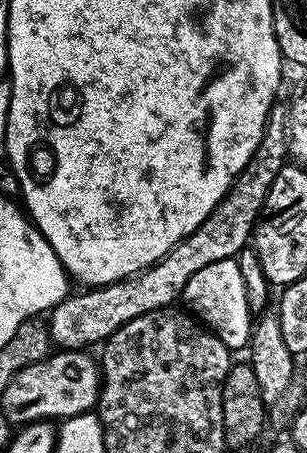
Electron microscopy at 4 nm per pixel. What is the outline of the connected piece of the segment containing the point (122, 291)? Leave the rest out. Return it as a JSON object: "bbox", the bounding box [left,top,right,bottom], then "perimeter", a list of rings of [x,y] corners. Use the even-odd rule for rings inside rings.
{"bbox":[46,105,288,350],"perimeter":[[[286,105],[271,107],[271,117],[267,120],[255,155],[235,177],[235,182],[227,189],[226,198],[222,198],[206,220],[189,237],[180,240],[160,262],[154,262],[148,270],[131,278],[123,278],[108,286],[84,289],[84,294],[72,293],[57,303],[46,319],[52,343],[59,350],[82,350],[91,348],[94,342],[102,344],[110,334],[117,332],[117,328],[129,324],[129,320],[137,320],[137,316],[145,316],[145,312],[174,307],[182,299],[186,284],[201,268],[235,258],[247,248],[255,232],[255,221],[265,204],[265,196],[269,196],[269,188],[273,188],[273,180],[288,157],[288,117]]]}

